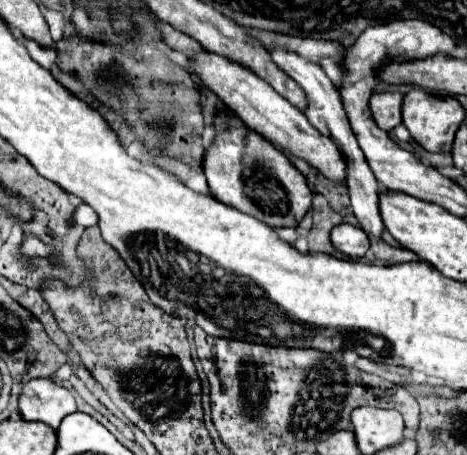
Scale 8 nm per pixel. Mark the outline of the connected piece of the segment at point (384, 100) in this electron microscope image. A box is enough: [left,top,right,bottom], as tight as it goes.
[370,92,402,132]

